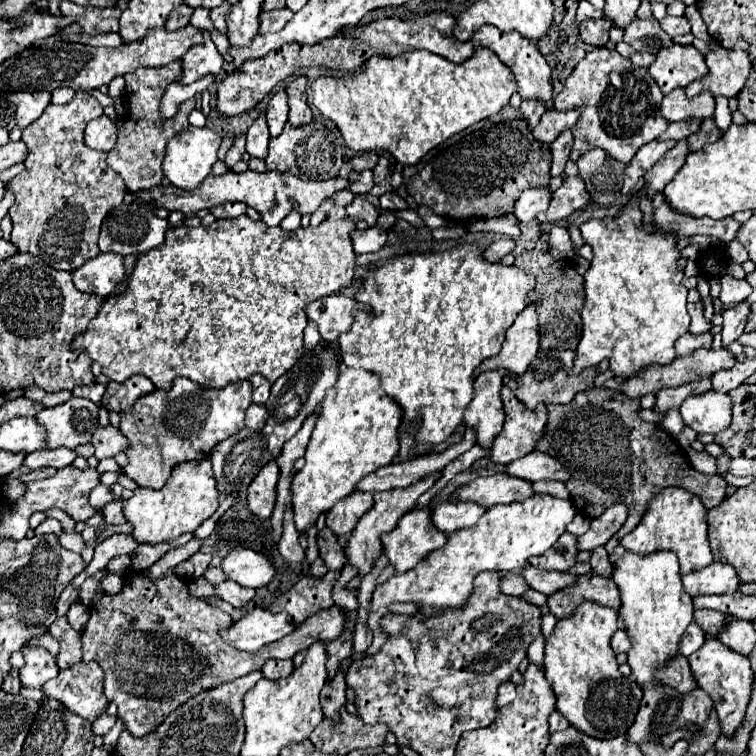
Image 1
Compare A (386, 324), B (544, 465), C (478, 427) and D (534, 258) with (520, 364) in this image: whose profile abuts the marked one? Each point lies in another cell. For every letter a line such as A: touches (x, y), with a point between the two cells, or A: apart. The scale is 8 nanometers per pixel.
A: touches (502, 342)
B: apart
C: touches (484, 372)
D: touches (537, 322)

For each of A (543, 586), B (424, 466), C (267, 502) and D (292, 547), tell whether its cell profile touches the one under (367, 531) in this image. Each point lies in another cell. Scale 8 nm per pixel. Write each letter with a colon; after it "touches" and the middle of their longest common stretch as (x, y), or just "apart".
A: apart
B: touches (407, 486)
C: apart
D: apart

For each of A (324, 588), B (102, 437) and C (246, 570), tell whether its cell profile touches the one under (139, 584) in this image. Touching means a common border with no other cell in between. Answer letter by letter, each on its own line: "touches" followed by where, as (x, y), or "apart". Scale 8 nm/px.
A: touches (314, 614)
B: apart
C: apart

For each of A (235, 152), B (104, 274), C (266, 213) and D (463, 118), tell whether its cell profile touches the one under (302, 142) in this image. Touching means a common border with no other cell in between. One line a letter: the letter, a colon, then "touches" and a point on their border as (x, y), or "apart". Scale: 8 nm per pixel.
A: apart
B: apart
C: touches (302, 178)
D: touches (337, 128)

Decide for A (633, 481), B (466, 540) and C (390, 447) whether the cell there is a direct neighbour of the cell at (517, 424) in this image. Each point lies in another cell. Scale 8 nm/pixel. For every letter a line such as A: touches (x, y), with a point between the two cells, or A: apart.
A: touches (544, 428)
B: apart
C: apart

